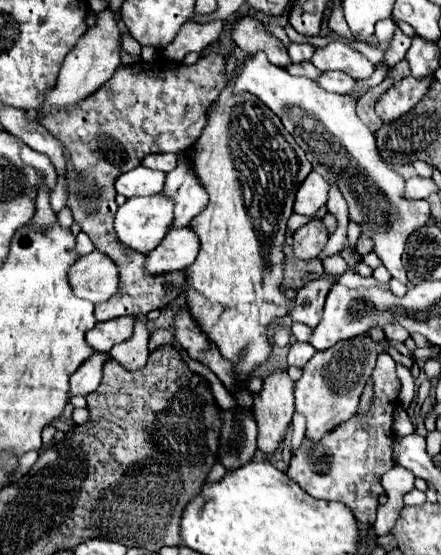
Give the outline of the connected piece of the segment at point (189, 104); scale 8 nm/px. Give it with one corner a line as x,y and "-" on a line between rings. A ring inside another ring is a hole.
213,52
213,54
207,54
207,56
203,56
203,58
199,58
199,62
193,64
193,66
183,66
183,64
169,62
169,60
163,60
163,58
161,58
161,60
155,60
155,62
141,62
141,60
139,60
139,62
127,64
127,66
121,64
121,66
113,72
111,80
107,80
105,86
101,86
101,88
99,88
97,92
93,92
91,96
87,96
87,100
81,100
77,106
65,108
65,110
61,110
61,112
49,112
47,116
41,116
41,120
39,120
39,122
49,130
49,134
55,136
55,138
63,144
63,148
65,148
65,152
67,152
67,172
65,172
65,184
67,184
67,194
69,194
69,196
67,196
67,208
73,212
73,218
75,218
75,222
81,226
81,232
85,232
85,234
91,238
91,242
95,244
95,248
97,248
99,252
107,254
107,256
117,264
117,268
119,268
119,278
121,278
121,282
119,282
117,294
111,296
107,302
95,306
95,318
98,322
113,320
113,318
119,318
119,316
145,316
145,314
151,312
151,310
161,310
161,308
167,306
167,296
163,296
163,280
171,280
171,278
159,276
159,288
157,288
157,276
149,276
149,274
141,268
141,264
145,262
145,256
141,256
141,254
137,254
137,252
129,252
129,248
121,248
121,244
117,244
117,238
115,238
115,232
113,232
113,218
115,218
115,212
117,212
117,204
115,204
115,196
117,196
117,192
115,192
115,180
117,180
123,172
137,168
137,166
141,164
141,160
143,160
147,154
151,154
151,152
175,152
175,154
179,154
181,150
189,148
189,146
197,140
197,136
201,134
201,128
205,126
205,112
207,112
207,108
217,100
219,92
227,86
225,76
223,76
223,68
225,68
225,60
223,60
221,54
215,54
215,52

